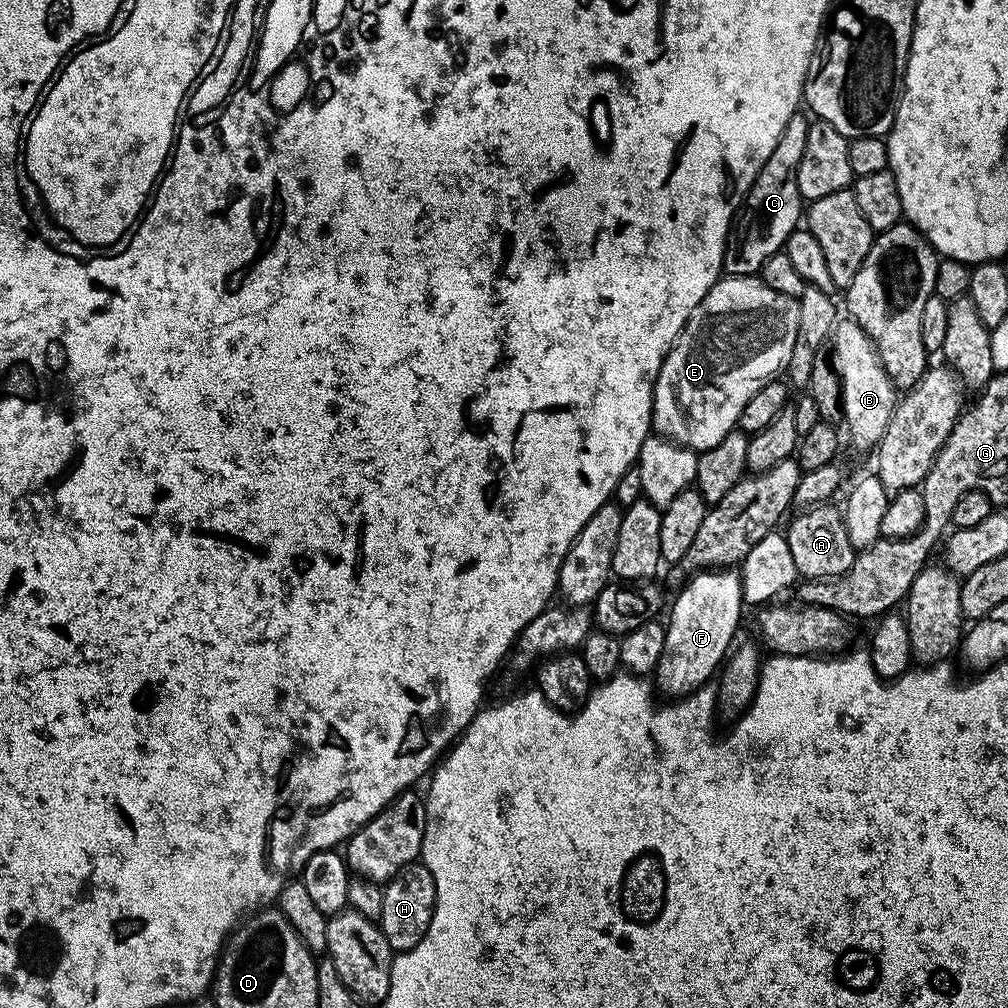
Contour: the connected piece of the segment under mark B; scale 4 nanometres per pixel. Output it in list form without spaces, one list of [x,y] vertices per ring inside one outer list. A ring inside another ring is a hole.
[[[851,318],[841,319],[832,329],[830,337],[830,359],[840,375],[842,398],[844,399],[843,423],[848,423],[846,436],[856,448],[875,449],[884,437],[886,426],[898,403],[898,390],[890,382],[886,370],[876,353],[870,338]]]

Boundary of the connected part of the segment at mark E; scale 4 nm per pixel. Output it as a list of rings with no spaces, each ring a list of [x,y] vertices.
[[[759,275],[728,276],[717,280],[684,323],[676,343],[662,362],[652,395],[652,428],[659,435],[702,453],[718,446],[740,423],[742,406],[762,390],[769,380],[787,369],[798,338],[800,306],[797,297],[770,290]]]

